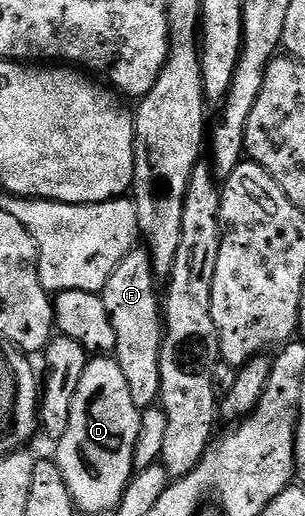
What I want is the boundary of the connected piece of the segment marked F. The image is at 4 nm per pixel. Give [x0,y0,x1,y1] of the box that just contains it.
[102,246,162,409]

